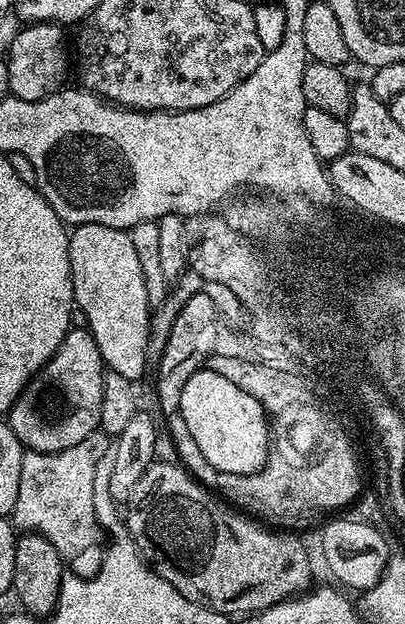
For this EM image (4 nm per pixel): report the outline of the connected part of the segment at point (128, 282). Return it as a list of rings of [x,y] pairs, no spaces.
[[[79,223],[69,231],[69,264],[73,302],[86,314],[87,329],[95,337],[108,370],[137,380],[147,357],[149,317],[147,286],[129,231],[120,227]]]

